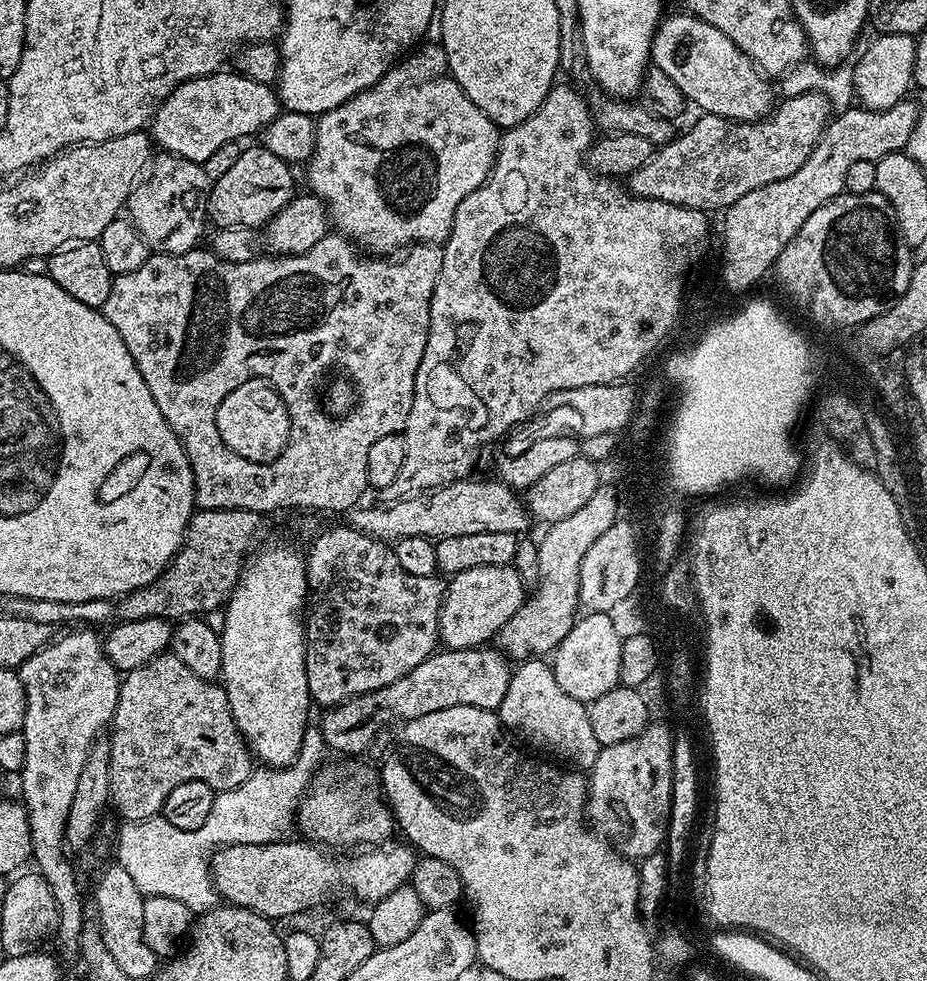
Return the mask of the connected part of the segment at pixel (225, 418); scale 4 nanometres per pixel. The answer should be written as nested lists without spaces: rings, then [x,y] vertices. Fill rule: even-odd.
[[[247,380],[238,386],[238,390],[230,390],[230,394],[222,398],[222,406],[218,406],[216,425],[222,442],[226,442],[234,454],[242,454],[242,458],[255,464],[273,464],[288,447],[292,433],[288,408],[275,386],[266,380]]]

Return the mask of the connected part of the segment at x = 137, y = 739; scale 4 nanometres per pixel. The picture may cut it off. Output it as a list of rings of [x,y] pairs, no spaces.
[[[171,654],[156,656],[153,660],[146,662],[145,665],[138,666],[137,669],[127,673],[121,679],[120,697],[118,698],[116,712],[112,715],[111,732],[110,786],[112,787],[112,795],[110,804],[113,809],[116,807],[124,815],[123,819],[128,822],[149,820],[152,816],[157,815],[163,809],[166,798],[170,798],[170,790],[174,790],[174,786],[182,786],[182,782],[201,780],[206,782],[206,786],[210,786],[213,792],[225,792],[226,790],[234,790],[234,786],[242,786],[242,782],[246,782],[246,778],[250,778],[250,774],[254,770],[254,757],[248,743],[244,740],[244,735],[236,729],[236,723],[230,710],[230,702],[223,687],[219,683],[203,680],[198,674],[194,674],[194,670],[190,670],[190,666],[186,666],[186,662],[182,662],[178,657]]]

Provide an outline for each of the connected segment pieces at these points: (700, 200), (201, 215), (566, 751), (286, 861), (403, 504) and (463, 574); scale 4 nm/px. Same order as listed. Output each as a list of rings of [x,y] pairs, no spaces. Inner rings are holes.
[[[807,92],[806,94],[785,97],[782,100],[782,104],[779,104],[765,117],[760,120],[750,122],[738,122],[730,119],[724,119],[720,116],[710,115],[703,113],[698,116],[698,120],[691,126],[690,130],[684,131],[677,135],[670,143],[659,147],[638,170],[631,173],[627,179],[627,187],[629,192],[633,196],[640,196],[650,198],[651,200],[658,200],[664,202],[670,202],[671,205],[681,205],[684,208],[698,209],[703,212],[711,212],[710,210],[727,209],[738,198],[742,198],[743,194],[748,194],[751,190],[756,190],[759,186],[768,185],[770,182],[781,181],[782,178],[789,177],[790,174],[794,174],[795,170],[798,170],[802,163],[813,150],[813,146],[820,140],[820,135],[827,127],[827,123],[831,115],[831,105],[824,96],[818,95],[817,92]]]
[[[156,154],[128,195],[126,216],[129,220],[146,220],[136,229],[153,253],[177,256],[201,243],[211,192],[212,181],[206,178],[203,164],[175,154]]]
[[[541,657],[521,661],[513,671],[506,695],[496,709],[501,724],[556,752],[580,770],[590,770],[601,745],[591,729],[587,705],[570,697],[554,678],[551,665]]]
[[[285,838],[276,844],[227,844],[216,849],[210,871],[219,899],[280,922],[283,916],[296,916],[307,908],[316,908],[343,892],[369,902],[382,900],[409,883],[418,859],[417,853],[404,842],[385,842],[351,854],[333,854],[307,839],[292,839]]]
[[[499,478],[476,479],[455,480],[454,483],[429,491],[427,494],[412,494],[416,496],[410,497],[409,500],[396,500],[385,508],[357,506],[350,512],[351,527],[385,542],[395,542],[404,536],[426,536],[437,541],[444,536],[458,534],[523,534],[528,524],[530,525],[530,513],[517,489]]]
[[[503,564],[502,566],[478,566],[474,570],[462,570],[461,572],[455,573],[455,575],[447,581],[444,589],[444,601],[440,607],[439,643],[443,645],[444,648],[478,648],[487,645],[489,641],[495,637],[496,632],[500,630],[502,626],[506,626],[506,622],[510,622],[510,618],[514,618],[514,614],[520,609],[526,599],[526,588],[524,592],[524,580],[515,572],[514,569],[515,567],[513,567],[512,564]]]

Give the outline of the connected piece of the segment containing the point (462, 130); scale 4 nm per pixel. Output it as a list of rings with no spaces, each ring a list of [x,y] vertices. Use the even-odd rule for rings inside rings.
[[[424,42],[415,50],[407,53],[403,58],[393,64],[390,71],[385,74],[374,86],[359,92],[342,106],[329,112],[323,112],[315,121],[316,141],[314,142],[312,156],[306,161],[308,168],[308,184],[311,195],[317,196],[324,207],[328,209],[330,224],[339,235],[355,242],[361,249],[372,254],[392,254],[395,248],[407,249],[413,244],[439,244],[443,245],[448,239],[454,214],[462,202],[474,190],[483,186],[488,177],[492,175],[492,167],[496,161],[496,149],[500,147],[501,133],[498,125],[478,106],[474,106],[472,99],[458,86],[448,68],[448,59],[443,47],[436,42]]]

